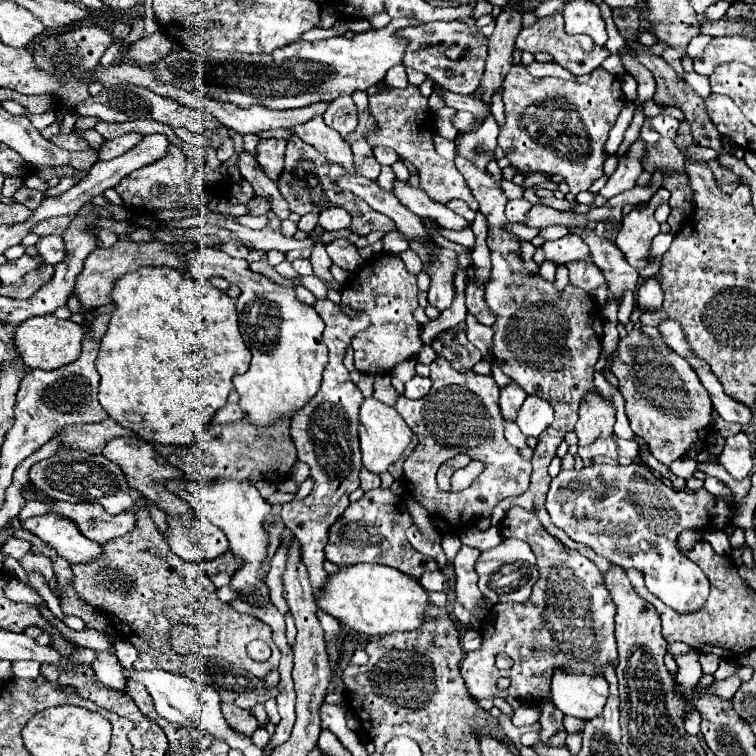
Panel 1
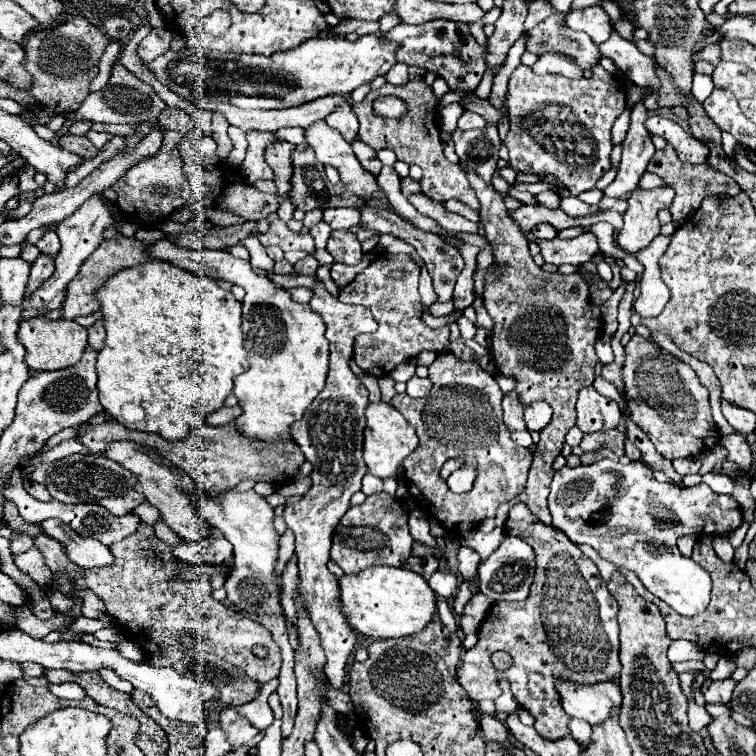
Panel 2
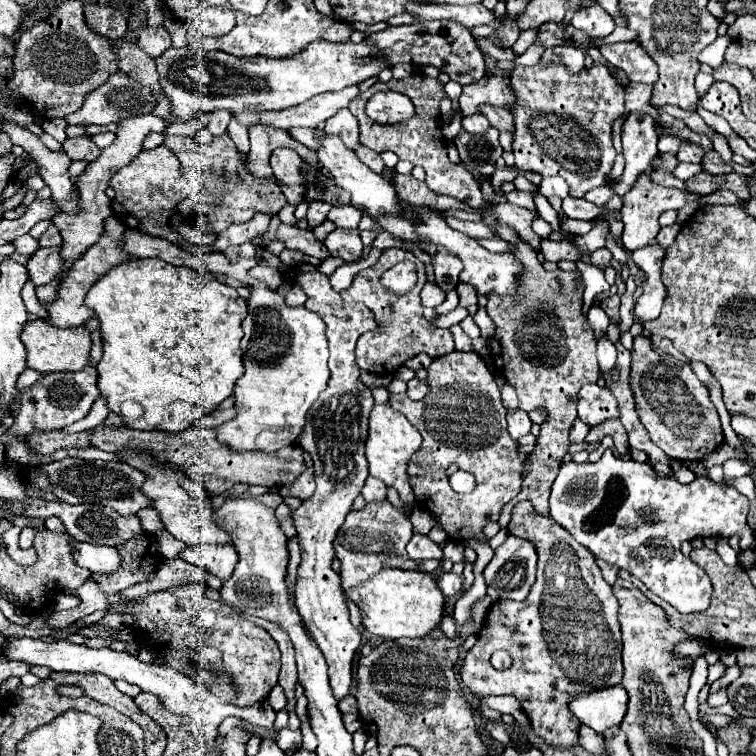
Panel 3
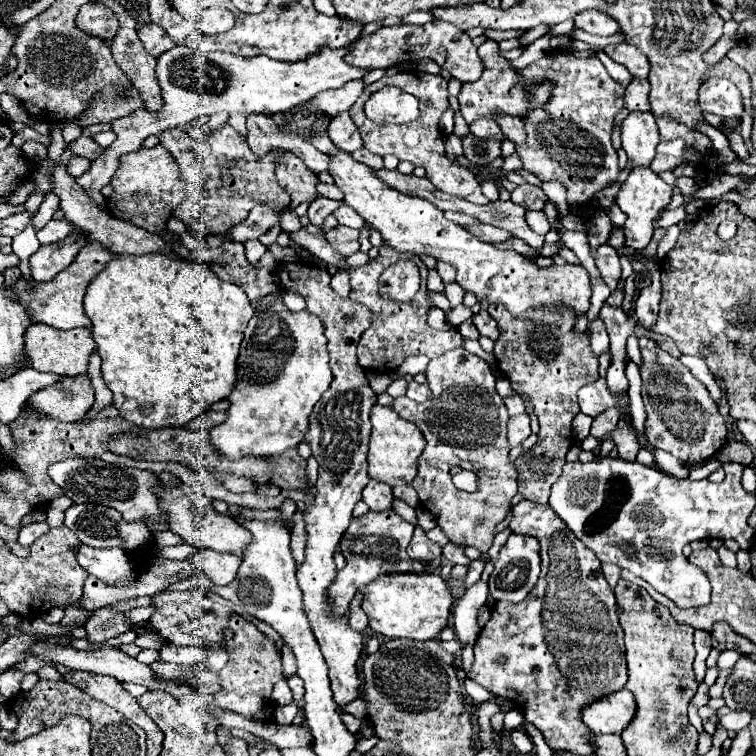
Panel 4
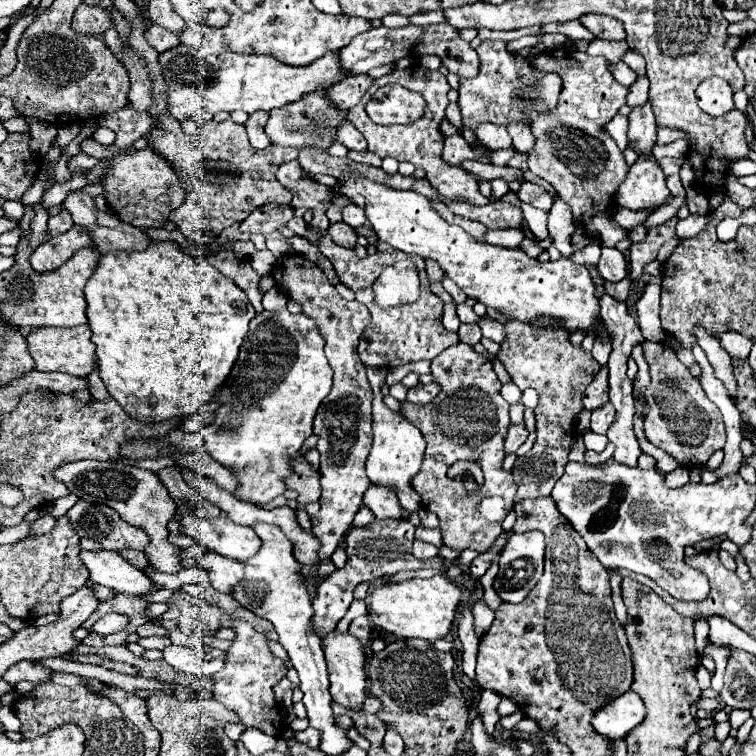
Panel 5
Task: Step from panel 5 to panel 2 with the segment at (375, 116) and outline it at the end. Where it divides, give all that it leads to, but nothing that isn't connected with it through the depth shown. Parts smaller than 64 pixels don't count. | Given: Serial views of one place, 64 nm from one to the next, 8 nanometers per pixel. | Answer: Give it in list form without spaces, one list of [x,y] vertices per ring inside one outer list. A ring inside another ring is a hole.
[[[380,96],[374,100],[374,114],[380,118],[400,118],[406,114],[406,102],[396,96]]]

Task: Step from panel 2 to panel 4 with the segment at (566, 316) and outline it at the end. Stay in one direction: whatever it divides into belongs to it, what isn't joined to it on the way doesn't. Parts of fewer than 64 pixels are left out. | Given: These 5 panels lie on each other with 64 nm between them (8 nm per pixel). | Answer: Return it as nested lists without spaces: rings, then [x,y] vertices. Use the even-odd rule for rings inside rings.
[[[500,304],[488,306],[488,312],[500,324],[500,338],[494,346],[496,362],[502,374],[512,382],[518,394],[528,394],[538,416],[538,442],[528,454],[522,454],[514,464],[518,470],[518,494],[510,510],[520,500],[538,504],[548,502],[548,492],[566,464],[566,452],[572,446],[572,420],[580,412],[578,390],[598,378],[598,358],[590,350],[588,336],[574,336],[572,312],[556,312],[556,308],[536,308],[528,316],[512,316]]]

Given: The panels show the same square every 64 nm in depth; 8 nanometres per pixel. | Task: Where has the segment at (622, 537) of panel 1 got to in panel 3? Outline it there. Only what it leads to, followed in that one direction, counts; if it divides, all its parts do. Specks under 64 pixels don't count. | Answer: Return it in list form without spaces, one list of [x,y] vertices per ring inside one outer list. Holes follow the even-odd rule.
[[[606,450],[598,462],[568,462],[562,464],[550,494],[550,516],[558,520],[582,546],[594,552],[596,558],[616,564],[618,568],[630,570],[642,580],[648,590],[662,596],[678,612],[700,612],[708,608],[712,594],[712,583],[704,570],[680,552],[682,542],[694,538],[730,538],[740,537],[740,549],[746,550],[755,542],[755,530],[746,522],[750,510],[750,500],[740,494],[734,486],[714,484],[708,478],[696,478],[690,484],[678,482],[674,476],[660,478],[650,464],[638,464],[614,456],[612,450]]]

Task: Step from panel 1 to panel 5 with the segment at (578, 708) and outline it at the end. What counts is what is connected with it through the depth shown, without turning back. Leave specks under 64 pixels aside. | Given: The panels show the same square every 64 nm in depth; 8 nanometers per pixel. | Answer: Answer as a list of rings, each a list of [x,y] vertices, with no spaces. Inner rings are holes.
[[[626,692],[626,696],[618,696],[612,704],[606,704],[592,718],[592,726],[612,740],[622,740],[630,730],[640,726],[646,718],[646,706],[636,692]]]

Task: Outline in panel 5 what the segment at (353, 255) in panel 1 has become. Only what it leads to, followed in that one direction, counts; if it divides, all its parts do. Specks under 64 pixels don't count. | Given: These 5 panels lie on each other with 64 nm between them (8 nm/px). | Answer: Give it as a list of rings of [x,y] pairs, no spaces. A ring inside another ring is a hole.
[[[336,222],[328,228],[328,234],[332,236],[332,240],[336,244],[342,246],[356,246],[356,232],[352,228],[348,228],[348,224],[344,222]]]

